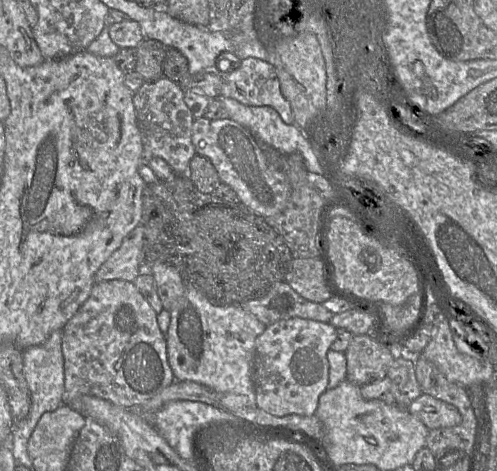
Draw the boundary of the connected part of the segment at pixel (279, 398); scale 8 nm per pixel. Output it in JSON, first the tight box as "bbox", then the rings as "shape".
{"bbox":[255,318,337,417],"shape":[[[289,318],[267,326],[255,340],[257,407],[277,417],[289,414],[314,415],[319,397],[327,389],[327,352],[336,338],[337,328],[315,320]]]}

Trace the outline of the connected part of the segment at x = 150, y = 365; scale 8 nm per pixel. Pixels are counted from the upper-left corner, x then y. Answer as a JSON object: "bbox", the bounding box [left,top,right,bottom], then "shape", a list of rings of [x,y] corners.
{"bbox":[62,280,175,407],"shape":[[[109,280],[93,285],[91,293],[87,300],[80,306],[77,312],[66,323],[62,329],[62,353],[64,358],[64,393],[63,403],[70,405],[72,401],[83,395],[95,396],[110,401],[120,407],[130,407],[141,405],[144,401],[158,394],[162,389],[172,384],[175,380],[167,357],[166,335],[161,332],[157,313],[150,306],[144,296],[140,293],[133,282],[125,280]]]}

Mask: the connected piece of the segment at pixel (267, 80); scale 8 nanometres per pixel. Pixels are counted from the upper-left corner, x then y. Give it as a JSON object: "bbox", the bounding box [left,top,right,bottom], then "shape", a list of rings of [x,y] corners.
{"bbox":[220,57,295,124],"shape":[[[249,57],[231,73],[220,75],[222,96],[248,106],[270,106],[286,124],[295,123],[290,103],[280,90],[276,69],[269,62]]]}

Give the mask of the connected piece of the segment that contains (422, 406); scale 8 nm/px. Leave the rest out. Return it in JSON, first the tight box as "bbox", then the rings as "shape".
{"bbox":[407,393,462,430],"shape":[[[424,393],[412,401],[407,410],[429,430],[457,426],[462,421],[462,416],[454,405]]]}

